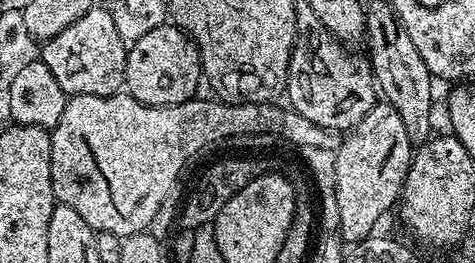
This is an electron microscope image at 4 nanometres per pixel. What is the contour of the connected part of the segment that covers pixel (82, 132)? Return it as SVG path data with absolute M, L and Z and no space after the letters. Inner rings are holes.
M126 92L110 94L109 96L85 96L84 94L76 94L68 97L65 104L65 112L61 112L61 120L57 120L57 124L50 131L51 135L51 179L53 180L53 192L58 205L73 208L73 212L77 212L77 216L81 216L81 220L85 220L85 224L89 224L92 230L101 232L113 232L117 237L125 239L130 234L142 234L150 227L153 220L153 212L157 212L157 208L161 208L161 200L165 200L171 193L171 189L175 186L175 181L179 178L179 173L187 166L187 161L194 154L202 152L206 146L211 146L214 142L219 142L222 138L239 138L242 134L271 134L276 130L283 138L288 138L295 146L308 146L311 150L328 150L334 152L339 149L343 143L344 135L338 130L330 130L329 128L321 128L317 124L313 124L313 120L305 120L305 116L301 116L296 110L284 108L278 110L277 107L271 106L270 101L252 102L250 100L240 101L240 106L230 106L227 100L219 100L223 102L210 102L207 98L196 96L187 102L182 102L176 106L146 106L137 100L133 100L133 96Z

